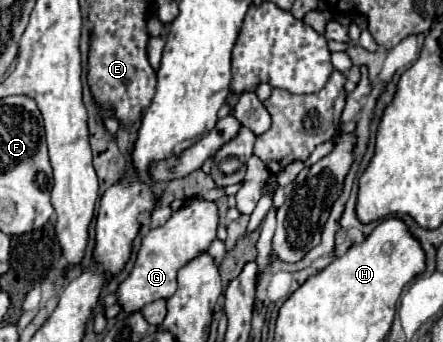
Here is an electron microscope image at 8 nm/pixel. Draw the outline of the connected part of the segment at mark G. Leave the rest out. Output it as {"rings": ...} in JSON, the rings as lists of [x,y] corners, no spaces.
{"rings":[[[195,200],[187,208],[175,212],[165,226],[149,230],[149,234],[141,240],[141,248],[137,252],[133,270],[117,286],[117,304],[121,306],[121,310],[133,314],[155,300],[171,298],[177,290],[177,270],[209,248],[209,244],[215,240],[217,224],[217,206],[213,202]]]}

